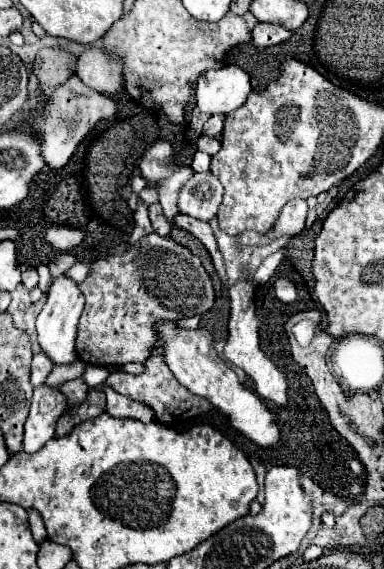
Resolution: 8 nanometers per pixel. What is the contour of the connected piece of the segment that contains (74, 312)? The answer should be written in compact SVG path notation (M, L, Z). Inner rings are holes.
M59 275L53 281L53 285L51 285L51 289L47 293L47 303L43 305L41 313L37 315L37 335L39 335L37 339L39 339L39 345L51 357L51 361L55 365L71 363L71 361L77 359L75 337L77 337L77 323L79 323L83 305L85 305L85 297L79 291L79 285L71 277Z

